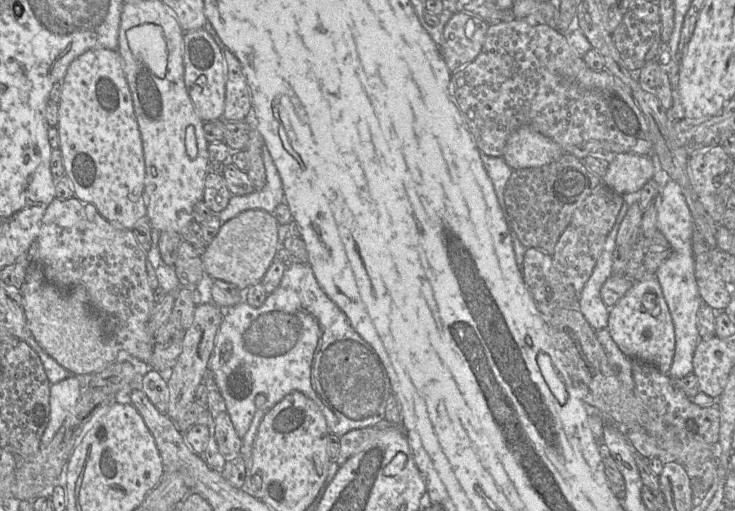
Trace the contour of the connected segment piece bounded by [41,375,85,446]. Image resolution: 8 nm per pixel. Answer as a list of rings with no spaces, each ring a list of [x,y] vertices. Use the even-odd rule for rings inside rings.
[[[76,375],[61,380],[50,386],[50,417],[41,438],[42,446],[48,445],[65,419],[76,406],[84,385],[84,379]]]

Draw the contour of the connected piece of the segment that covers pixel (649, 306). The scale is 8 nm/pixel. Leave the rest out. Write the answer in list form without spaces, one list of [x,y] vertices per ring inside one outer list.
[[[656,276],[634,281],[628,292],[610,309],[607,329],[628,358],[649,363],[668,374],[675,352],[674,325]]]

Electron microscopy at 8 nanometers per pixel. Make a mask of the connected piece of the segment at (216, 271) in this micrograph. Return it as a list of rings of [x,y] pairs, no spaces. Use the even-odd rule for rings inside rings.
[[[258,209],[246,210],[222,222],[218,234],[208,243],[201,256],[205,273],[214,280],[231,283],[243,292],[261,283],[280,247],[278,231],[279,223],[275,216]]]

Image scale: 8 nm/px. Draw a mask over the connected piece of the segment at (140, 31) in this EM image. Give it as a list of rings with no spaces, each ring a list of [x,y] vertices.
[[[145,23],[129,29],[126,37],[133,55],[155,76],[164,78],[168,50],[162,28],[156,24]]]

